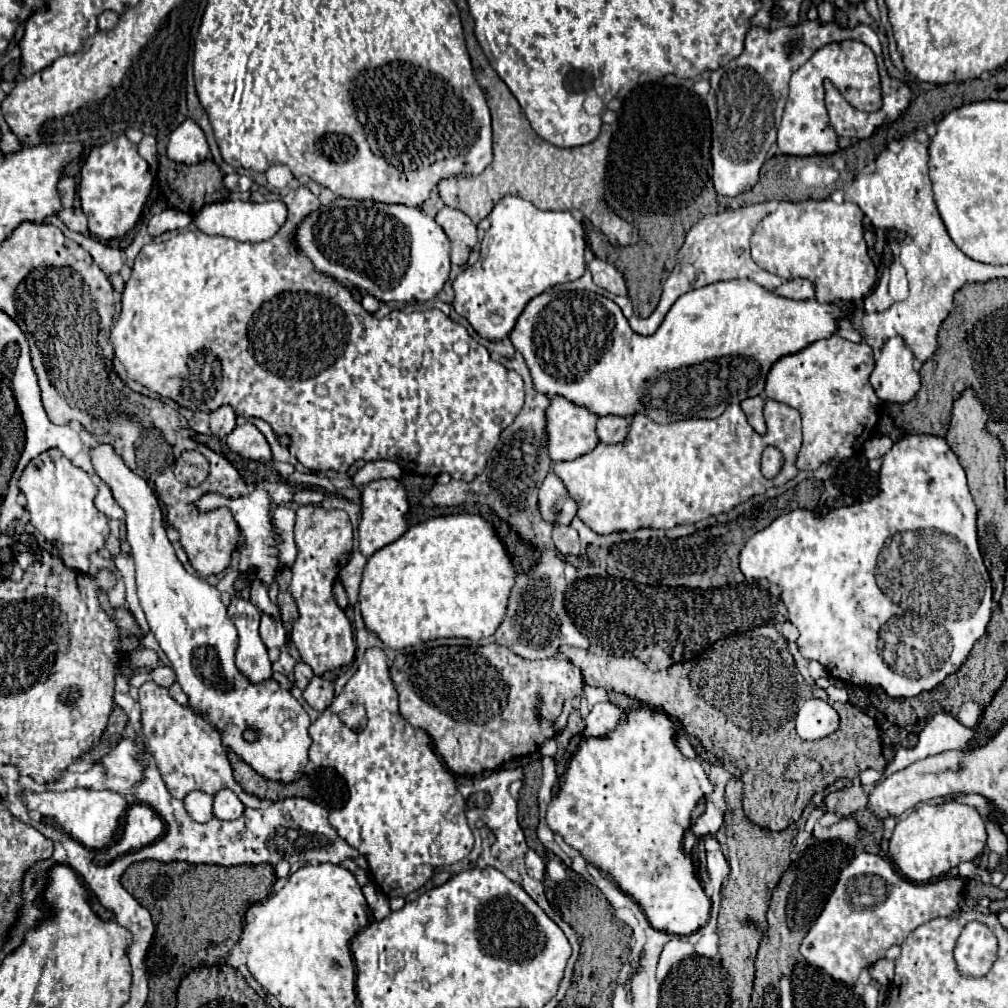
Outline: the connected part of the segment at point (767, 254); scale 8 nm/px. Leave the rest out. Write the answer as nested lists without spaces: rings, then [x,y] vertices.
[[[832,200],[780,202],[778,210],[774,214],[768,214],[752,234],[752,260],[760,268],[780,276],[782,280],[794,280],[794,278],[810,280],[816,290],[816,300],[822,304],[863,300],[876,285],[878,269],[868,256],[862,220],[864,212],[852,202],[842,204],[836,204]]]

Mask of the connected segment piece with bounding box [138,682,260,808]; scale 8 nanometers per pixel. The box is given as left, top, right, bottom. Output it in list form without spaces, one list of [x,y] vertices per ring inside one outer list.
[[[146,682],[140,688],[140,706],[142,706],[142,726],[146,744],[156,760],[156,766],[166,782],[168,792],[174,798],[184,798],[188,792],[202,790],[206,794],[216,794],[222,788],[228,788],[238,794],[244,806],[258,808],[260,798],[246,794],[240,784],[232,776],[232,766],[228,762],[228,754],[220,742],[220,734],[214,726],[210,726],[202,716],[192,712],[186,706],[180,706],[170,694],[168,688],[162,688],[154,682]]]

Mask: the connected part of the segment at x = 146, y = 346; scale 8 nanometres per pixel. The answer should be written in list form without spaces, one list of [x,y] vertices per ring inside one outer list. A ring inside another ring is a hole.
[[[300,186],[296,190],[290,190],[284,196],[278,194],[260,194],[252,192],[250,196],[252,202],[268,202],[268,200],[282,200],[288,206],[288,218],[284,226],[274,234],[270,240],[256,242],[256,244],[246,244],[246,242],[236,242],[232,238],[224,236],[208,236],[200,230],[192,232],[180,232],[172,236],[168,242],[150,242],[146,244],[140,254],[134,260],[130,280],[124,284],[122,290],[122,310],[118,320],[112,326],[112,346],[116,358],[122,362],[126,368],[128,378],[140,382],[142,386],[150,388],[152,392],[158,392],[164,398],[170,398],[178,402],[180,406],[192,410],[192,412],[214,412],[222,404],[228,404],[234,408],[238,416],[244,418],[262,418],[272,426],[276,434],[288,434],[292,448],[290,454],[298,458],[300,464],[304,464],[310,470],[336,470],[336,472],[346,472],[356,460],[392,460],[396,462],[406,474],[422,474],[422,476],[438,476],[442,472],[448,472],[456,480],[472,482],[476,476],[482,474],[486,460],[494,446],[500,440],[500,434],[506,426],[510,426],[516,418],[516,414],[522,410],[524,404],[524,386],[520,374],[514,370],[508,370],[500,362],[494,362],[490,358],[490,352],[478,344],[468,330],[454,322],[450,316],[446,316],[442,310],[432,308],[432,310],[422,310],[422,312],[402,312],[394,310],[382,320],[374,318],[370,312],[362,308],[360,302],[356,302],[350,294],[348,288],[340,286],[334,278],[328,278],[320,272],[314,270],[312,262],[300,254],[292,246],[292,232],[300,220],[320,208],[320,200],[306,188]],[[464,340],[470,346],[470,352],[466,356],[458,356],[452,350],[452,344]],[[208,352],[214,354],[218,360],[208,360]],[[316,384],[326,384],[328,386],[328,396],[318,396],[314,392]]]

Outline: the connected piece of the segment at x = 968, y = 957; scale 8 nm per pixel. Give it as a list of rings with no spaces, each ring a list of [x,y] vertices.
[[[978,922],[968,924],[962,930],[954,950],[958,970],[970,978],[984,976],[996,960],[996,950],[998,942],[992,930],[988,930],[984,924]]]

